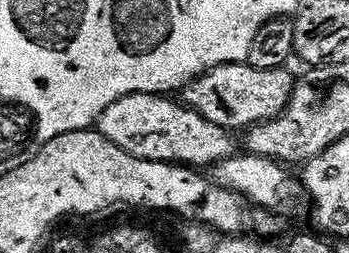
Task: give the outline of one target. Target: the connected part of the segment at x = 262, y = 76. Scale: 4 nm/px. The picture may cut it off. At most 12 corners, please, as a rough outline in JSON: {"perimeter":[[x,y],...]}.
{"perimeter":[[226,63],[181,99],[235,133],[287,108],[286,66]]}

